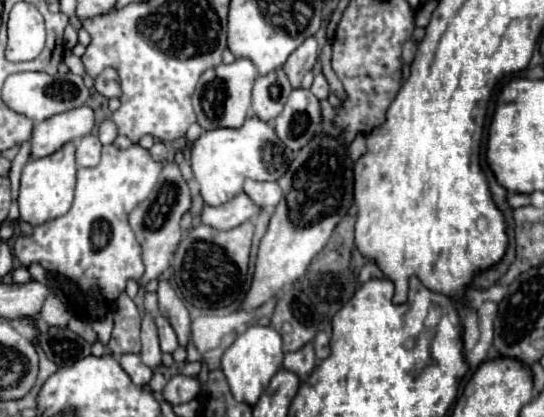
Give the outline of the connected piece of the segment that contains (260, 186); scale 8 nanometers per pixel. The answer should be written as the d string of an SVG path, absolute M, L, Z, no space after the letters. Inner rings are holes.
M248 179L244 183L244 193L262 209L274 209L282 197L278 183L260 183L254 179Z

